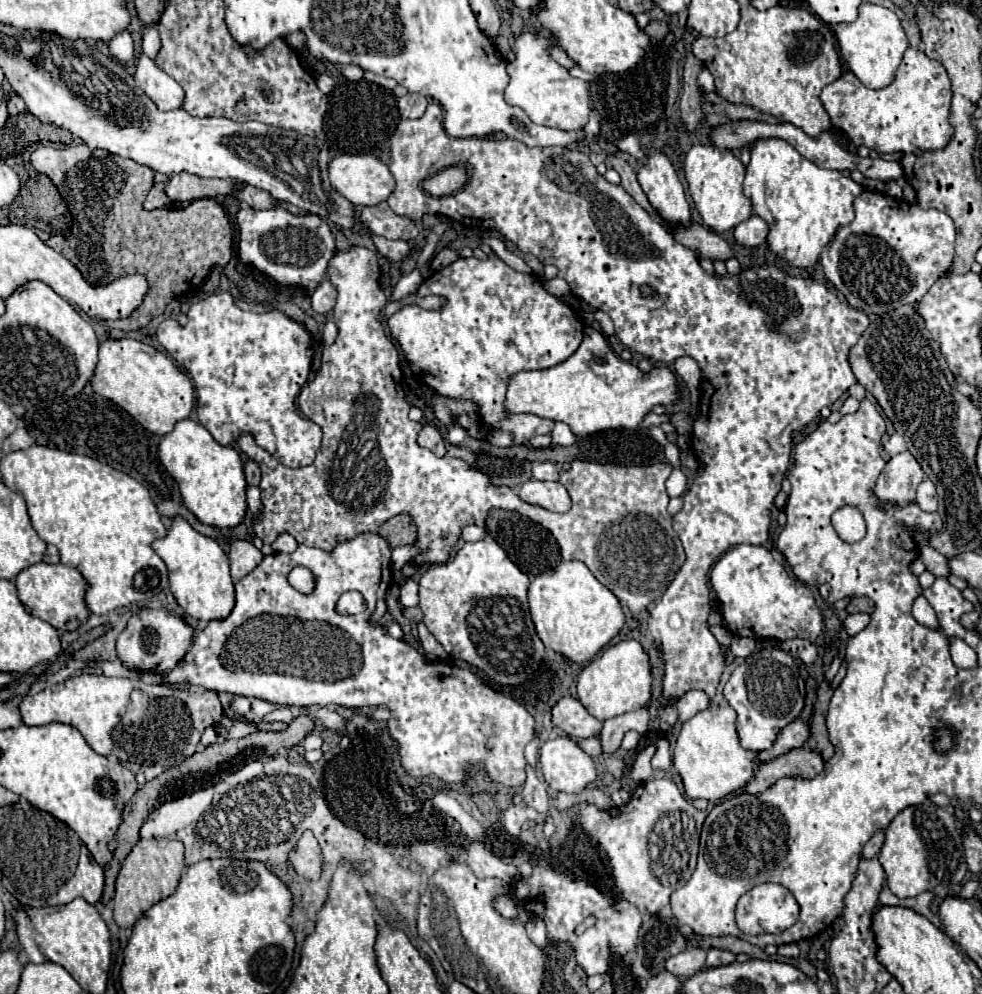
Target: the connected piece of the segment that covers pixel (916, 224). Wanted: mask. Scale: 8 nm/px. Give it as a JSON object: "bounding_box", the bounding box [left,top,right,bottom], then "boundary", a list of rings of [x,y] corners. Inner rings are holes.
{"bounding_box":[821,191,955,315],"boundary":[[[863,191],[855,197],[855,219],[837,231],[829,249],[821,255],[825,277],[845,295],[851,307],[867,315],[883,315],[897,307],[917,303],[929,287],[951,269],[955,247],[955,225],[951,217],[937,209],[921,209],[907,201],[893,199],[879,191]]]}

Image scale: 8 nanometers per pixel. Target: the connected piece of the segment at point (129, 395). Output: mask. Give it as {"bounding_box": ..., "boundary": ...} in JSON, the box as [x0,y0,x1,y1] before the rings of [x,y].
{"bounding_box":[91,339,193,435],"boundary":[[[107,339],[99,343],[99,361],[91,377],[97,395],[123,407],[135,421],[157,435],[169,433],[177,421],[187,419],[193,409],[193,385],[169,355],[135,339]]]}

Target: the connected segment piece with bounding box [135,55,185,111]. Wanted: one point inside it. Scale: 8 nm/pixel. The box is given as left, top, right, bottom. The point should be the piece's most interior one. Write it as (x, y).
(164, 91)

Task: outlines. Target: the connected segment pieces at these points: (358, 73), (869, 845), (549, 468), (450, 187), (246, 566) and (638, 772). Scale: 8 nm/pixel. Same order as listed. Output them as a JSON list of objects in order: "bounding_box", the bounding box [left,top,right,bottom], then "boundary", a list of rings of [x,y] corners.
[{"bounding_box":[333,64,364,81],"boundary":[[[334,64],[333,66],[338,66],[341,69],[341,72],[344,77],[351,81],[360,81],[364,77],[364,71],[363,69],[359,69],[357,65],[350,64],[350,65],[342,65],[342,64]]]},{"bounding_box":[863,831,885,859],"boundary":[[[877,831],[877,833],[873,833],[873,837],[863,845],[863,857],[865,859],[871,859],[871,857],[875,857],[879,851],[881,851],[881,847],[883,847],[883,841],[885,841],[885,835],[883,835],[883,831]]]},{"bounding_box":[533,463,559,481],"boundary":[[[535,463],[533,477],[541,481],[559,481],[559,469],[555,463]]]},{"bounding_box":[425,165,467,197],"boundary":[[[457,165],[457,167],[443,169],[441,173],[427,179],[425,191],[435,197],[443,197],[443,195],[451,195],[451,193],[459,191],[465,185],[465,181],[467,181],[467,171],[465,171],[465,167]]]},{"bounding_box":[229,537,263,581],"boundary":[[[231,537],[229,541],[229,565],[231,565],[231,577],[233,581],[241,581],[247,573],[251,573],[263,559],[263,553],[245,539]]]},{"bounding_box":[631,737,657,783],"boundary":[[[653,737],[651,739],[651,743],[639,753],[639,757],[637,757],[637,761],[635,761],[635,765],[633,765],[633,771],[631,771],[631,779],[633,781],[637,781],[637,783],[641,783],[643,779],[649,779],[651,777],[651,773],[653,773],[653,769],[651,769],[651,757],[653,757],[653,753],[655,753],[655,741],[657,741],[657,737]]]}]

